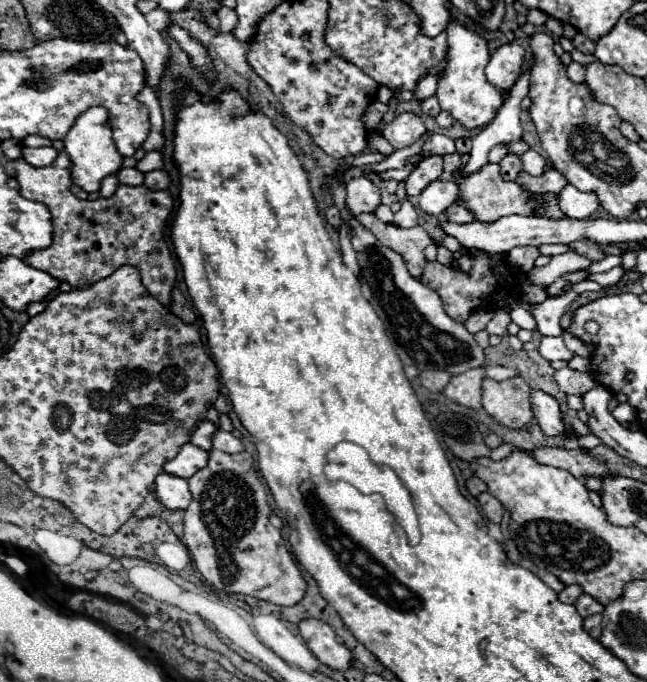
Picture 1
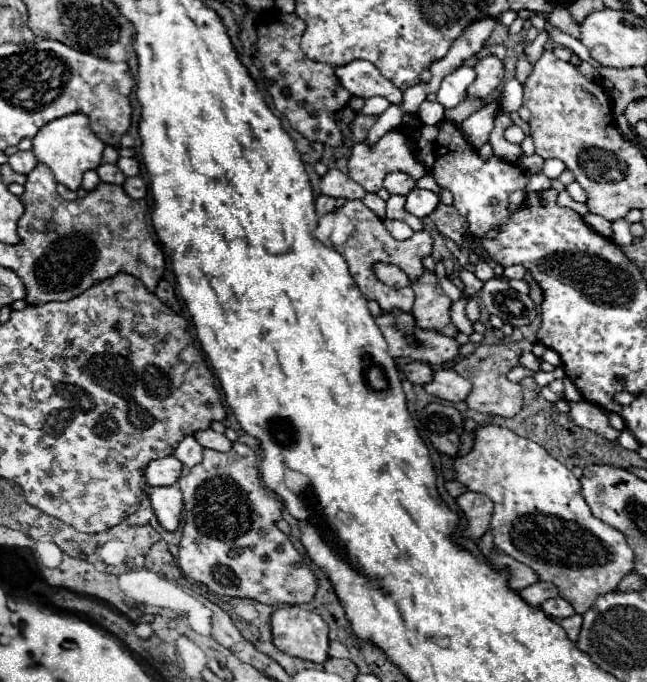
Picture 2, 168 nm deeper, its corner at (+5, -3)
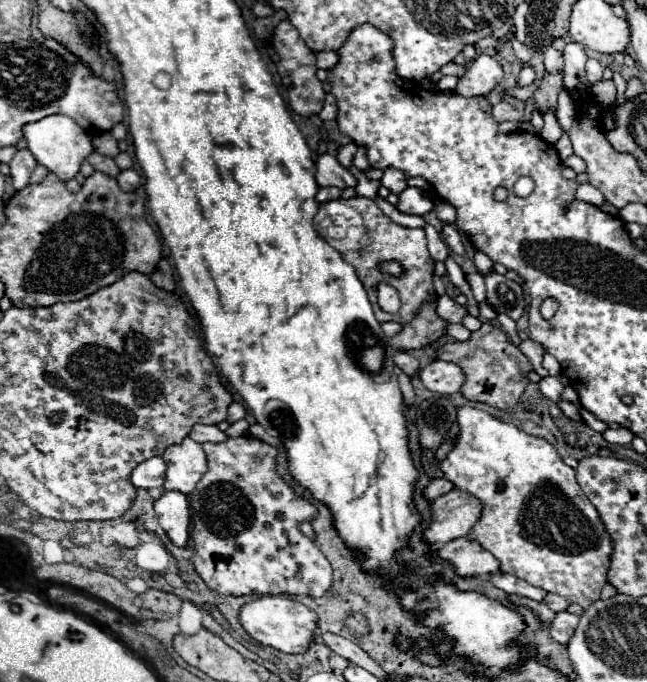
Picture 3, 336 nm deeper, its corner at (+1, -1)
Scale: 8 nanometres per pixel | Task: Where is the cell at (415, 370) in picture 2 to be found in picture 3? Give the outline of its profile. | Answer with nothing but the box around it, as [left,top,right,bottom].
[393,351,419,377]

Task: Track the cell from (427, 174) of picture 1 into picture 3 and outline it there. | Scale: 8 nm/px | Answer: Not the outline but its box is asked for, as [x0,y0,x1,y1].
[381,167,407,195]

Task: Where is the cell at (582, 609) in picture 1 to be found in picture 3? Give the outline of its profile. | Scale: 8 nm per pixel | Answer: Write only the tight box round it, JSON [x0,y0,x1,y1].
[543,593,569,611]

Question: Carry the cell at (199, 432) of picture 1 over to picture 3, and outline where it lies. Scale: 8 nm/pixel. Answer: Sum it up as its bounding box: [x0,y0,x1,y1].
[163,437,207,495]

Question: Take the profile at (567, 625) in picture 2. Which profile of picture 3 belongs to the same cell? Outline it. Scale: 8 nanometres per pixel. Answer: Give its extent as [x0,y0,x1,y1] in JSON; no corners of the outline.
[549,611,579,643]

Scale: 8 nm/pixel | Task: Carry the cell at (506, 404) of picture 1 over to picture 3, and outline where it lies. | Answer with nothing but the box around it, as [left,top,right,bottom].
[435,323,533,409]

